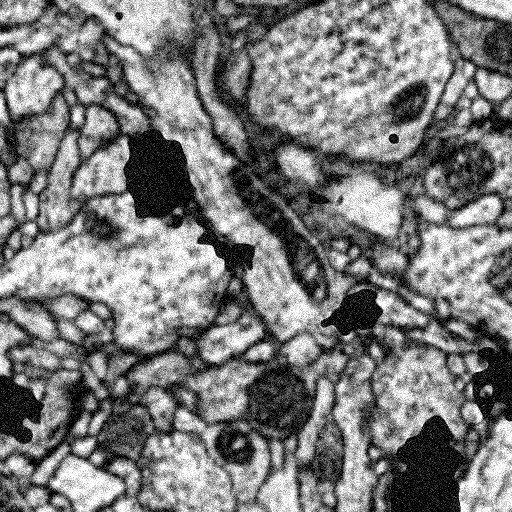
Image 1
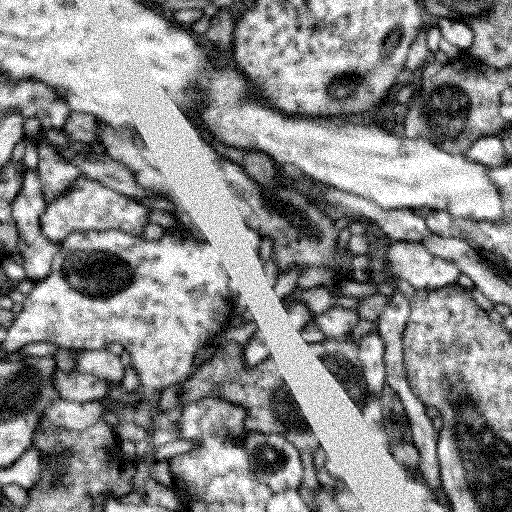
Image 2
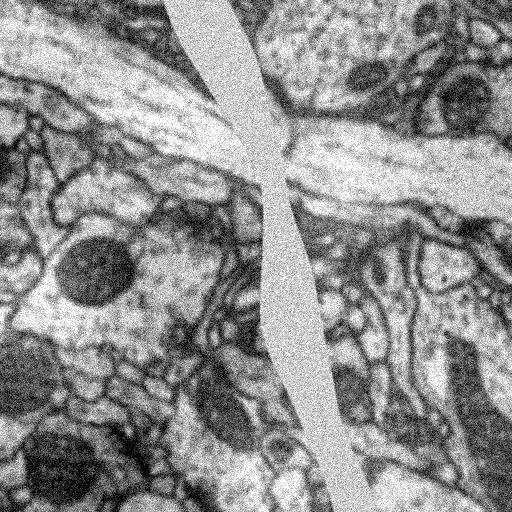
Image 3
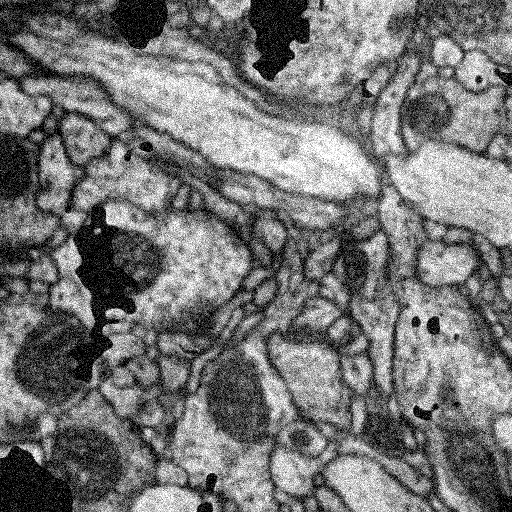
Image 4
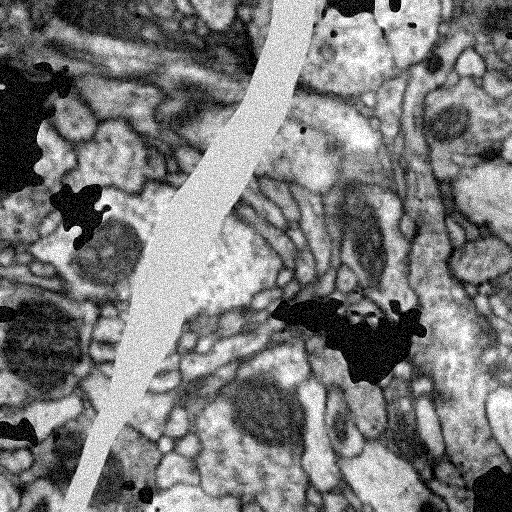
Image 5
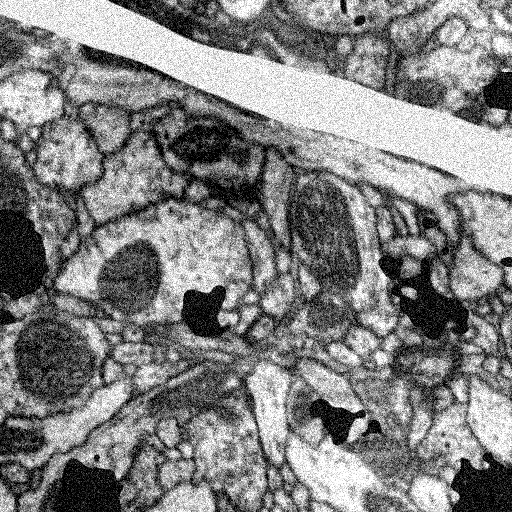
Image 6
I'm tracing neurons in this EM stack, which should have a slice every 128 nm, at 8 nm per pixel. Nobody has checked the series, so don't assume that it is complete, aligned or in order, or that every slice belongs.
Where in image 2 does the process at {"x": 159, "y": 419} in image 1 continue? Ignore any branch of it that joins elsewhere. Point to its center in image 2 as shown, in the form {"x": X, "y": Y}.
{"x": 166, "y": 426}

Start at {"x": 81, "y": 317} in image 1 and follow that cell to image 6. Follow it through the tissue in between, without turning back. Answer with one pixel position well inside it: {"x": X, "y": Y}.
{"x": 127, "y": 354}

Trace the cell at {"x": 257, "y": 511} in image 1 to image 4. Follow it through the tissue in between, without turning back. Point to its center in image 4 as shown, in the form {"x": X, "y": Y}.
{"x": 292, "y": 473}

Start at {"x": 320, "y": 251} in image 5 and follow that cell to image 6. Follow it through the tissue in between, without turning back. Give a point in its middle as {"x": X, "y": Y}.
{"x": 272, "y": 190}

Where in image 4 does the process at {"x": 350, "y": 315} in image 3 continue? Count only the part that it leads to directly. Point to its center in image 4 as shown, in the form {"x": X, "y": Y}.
{"x": 338, "y": 331}

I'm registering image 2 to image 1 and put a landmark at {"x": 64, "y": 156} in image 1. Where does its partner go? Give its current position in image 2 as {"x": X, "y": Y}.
{"x": 26, "y": 217}

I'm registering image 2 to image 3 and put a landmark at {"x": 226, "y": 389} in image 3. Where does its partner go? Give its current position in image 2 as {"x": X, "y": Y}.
{"x": 236, "y": 389}

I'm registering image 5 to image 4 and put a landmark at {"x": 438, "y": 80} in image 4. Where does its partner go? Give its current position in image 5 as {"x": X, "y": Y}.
{"x": 462, "y": 88}

